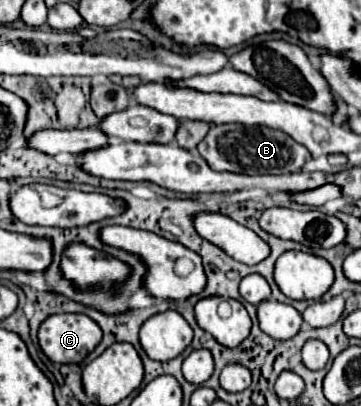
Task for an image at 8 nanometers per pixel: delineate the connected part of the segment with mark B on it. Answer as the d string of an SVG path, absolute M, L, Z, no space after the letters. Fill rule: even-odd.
M242 124L212 126L206 138L200 142L198 152L212 170L218 172L226 170L236 174L290 174L298 172L310 158L310 152L284 132L274 128L242 126Z

